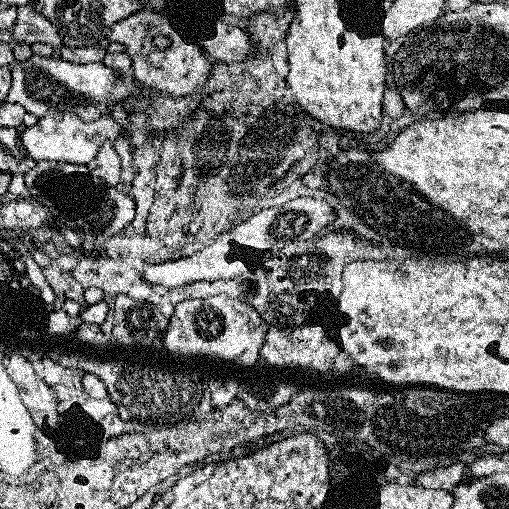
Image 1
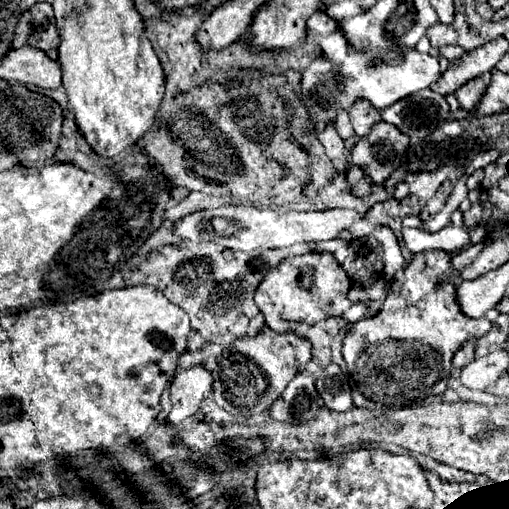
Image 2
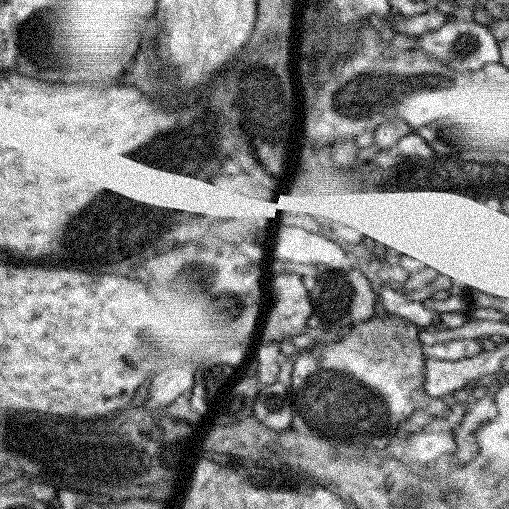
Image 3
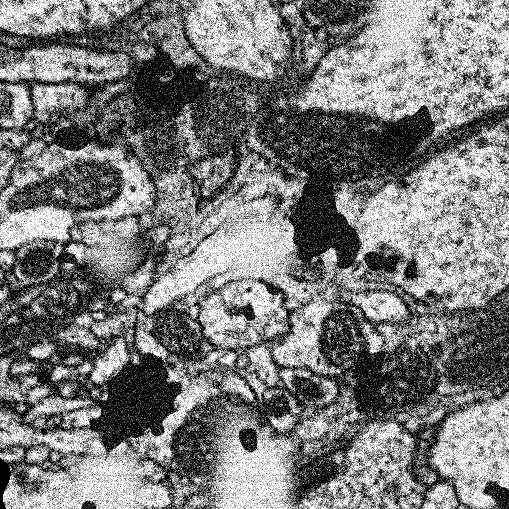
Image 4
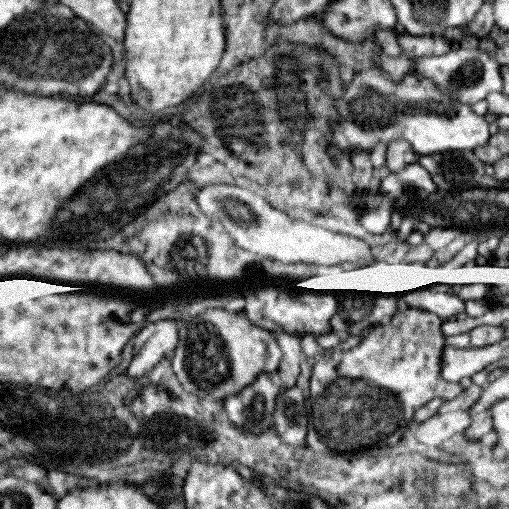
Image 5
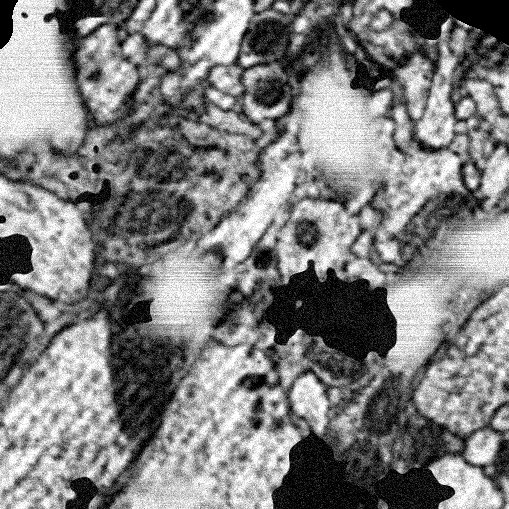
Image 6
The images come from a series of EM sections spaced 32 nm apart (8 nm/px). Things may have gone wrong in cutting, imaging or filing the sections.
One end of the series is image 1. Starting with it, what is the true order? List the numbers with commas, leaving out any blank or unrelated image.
1, 6, 2, 5, 3, 4

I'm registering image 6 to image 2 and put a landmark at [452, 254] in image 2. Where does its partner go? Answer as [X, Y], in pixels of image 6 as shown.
[391, 111]

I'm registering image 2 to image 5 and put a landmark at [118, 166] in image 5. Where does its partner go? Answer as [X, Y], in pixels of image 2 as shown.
[99, 216]

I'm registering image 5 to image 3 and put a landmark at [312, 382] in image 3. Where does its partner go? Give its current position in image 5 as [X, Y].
[330, 391]

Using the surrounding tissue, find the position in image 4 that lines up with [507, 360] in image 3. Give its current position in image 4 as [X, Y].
[41, 447]

